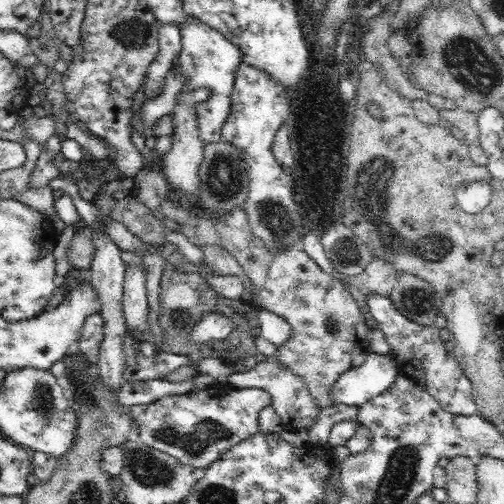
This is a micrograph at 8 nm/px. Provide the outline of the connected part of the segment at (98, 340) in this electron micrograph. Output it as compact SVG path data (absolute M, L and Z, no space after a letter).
M96 312L92 316L88 316L83 324L81 338L76 345L77 353L94 367L98 362L98 355L100 355L105 336L103 326L104 321L100 313Z

